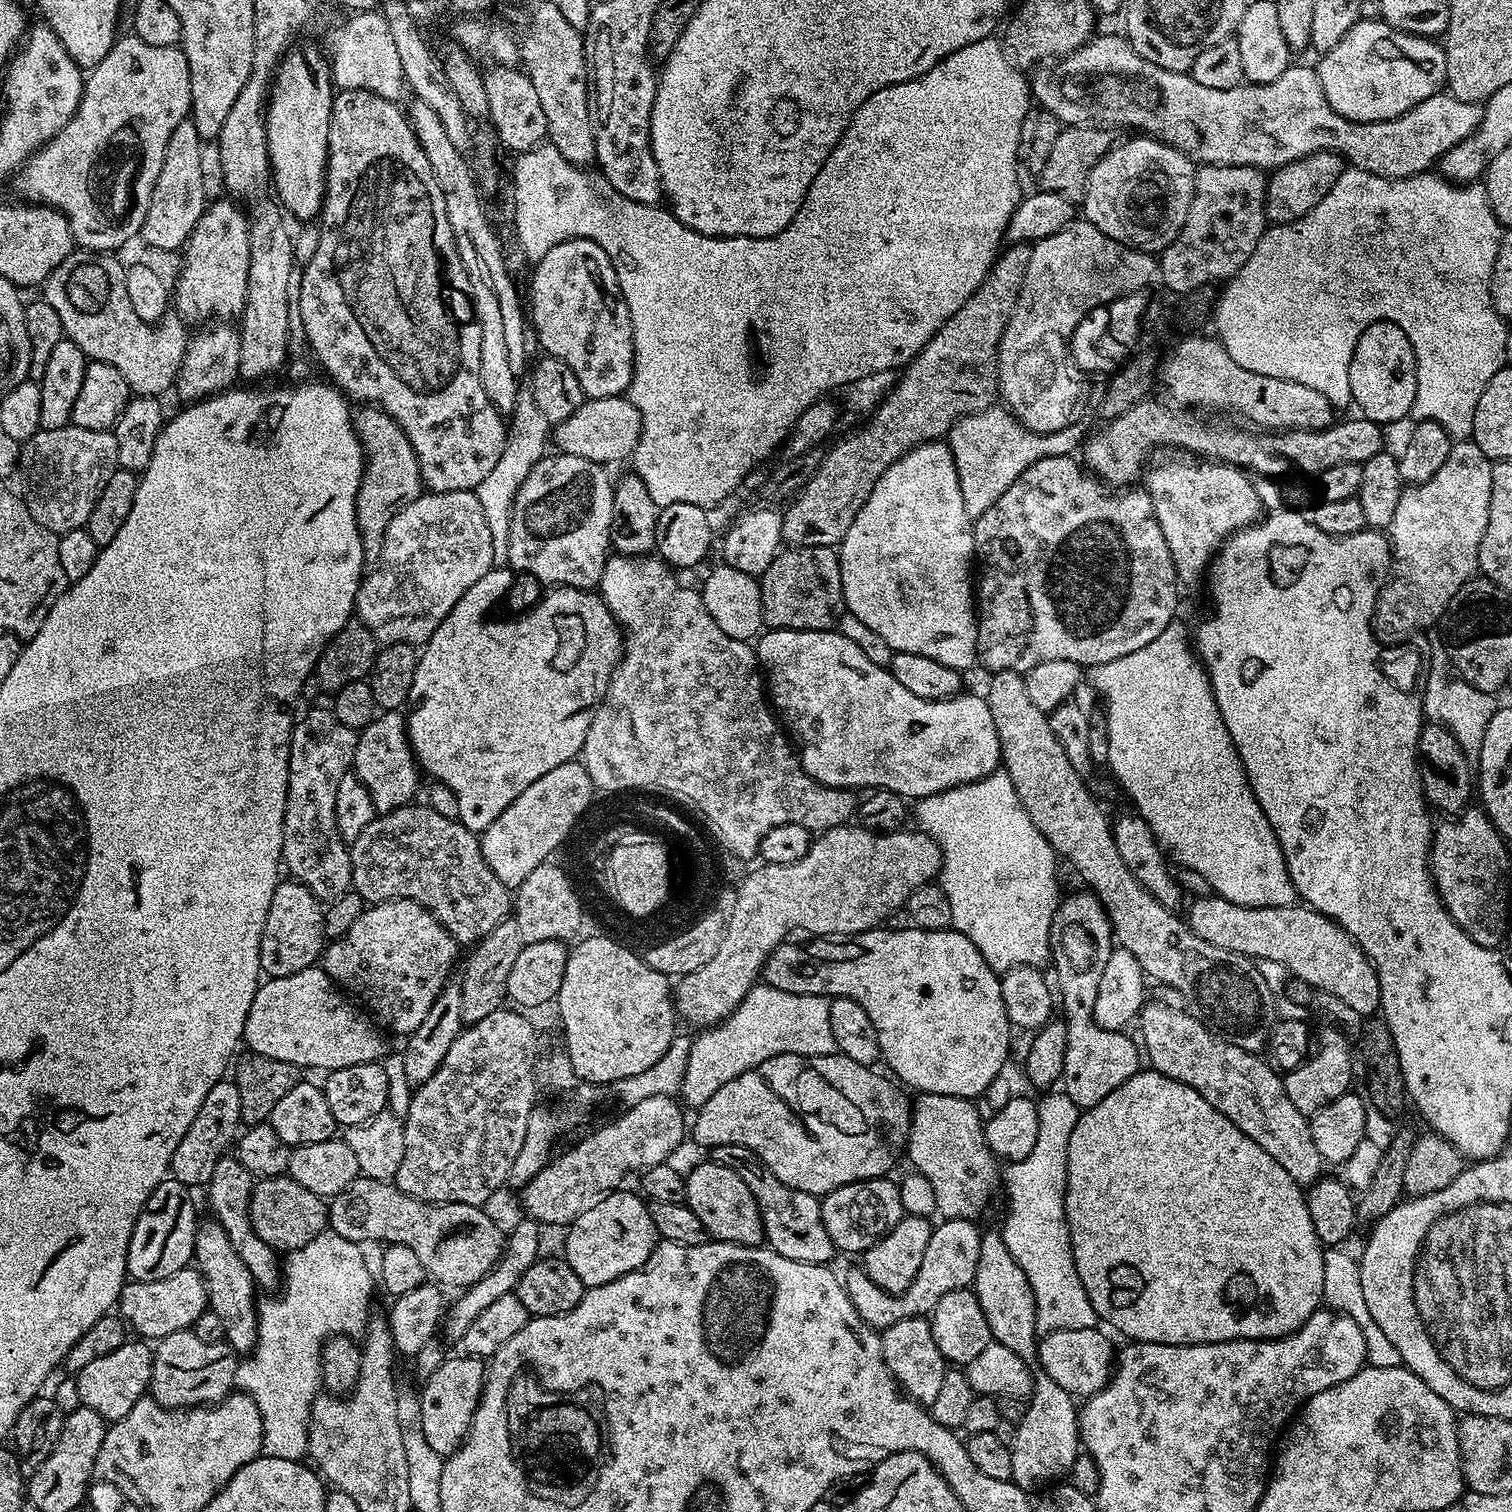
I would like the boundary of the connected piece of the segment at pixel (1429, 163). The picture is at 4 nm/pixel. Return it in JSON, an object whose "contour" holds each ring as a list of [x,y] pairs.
{"contour":[[[1093,35],[1080,48],[1069,52],[1068,56],[1070,68],[1080,72],[1082,76],[1080,80],[1074,80],[1076,84],[1070,84],[1070,92],[1080,92],[1078,88],[1084,88],[1084,82],[1090,82],[1090,86],[1082,90],[1082,98],[1092,98],[1092,126],[1133,124],[1136,130],[1143,130],[1147,135],[1179,148],[1185,156],[1201,165],[1249,164],[1261,170],[1275,170],[1315,152],[1334,152],[1351,167],[1397,180],[1429,171],[1441,156],[1472,135],[1484,118],[1484,108],[1480,104],[1462,102],[1450,94],[1437,94],[1426,98],[1426,102],[1418,102],[1418,106],[1403,112],[1401,116],[1389,120],[1347,120],[1345,116],[1335,112],[1326,100],[1322,82],[1316,77],[1316,69],[1312,66],[1290,66],[1269,84],[1245,82],[1230,90],[1210,90],[1210,86],[1194,82],[1188,72],[1166,70],[1162,66],[1154,66],[1154,62],[1146,62],[1146,58],[1139,56],[1123,35]]]}

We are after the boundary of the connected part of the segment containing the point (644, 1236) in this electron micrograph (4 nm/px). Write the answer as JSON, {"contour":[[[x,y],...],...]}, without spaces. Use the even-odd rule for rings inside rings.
{"contour":[[[617,1190],[603,1196],[597,1204],[590,1206],[590,1210],[586,1210],[586,1214],[572,1221],[567,1229],[569,1232],[564,1240],[562,1256],[568,1261],[570,1270],[582,1278],[585,1289],[614,1282],[638,1270],[656,1249],[658,1237],[651,1207],[635,1191],[624,1191]]]}

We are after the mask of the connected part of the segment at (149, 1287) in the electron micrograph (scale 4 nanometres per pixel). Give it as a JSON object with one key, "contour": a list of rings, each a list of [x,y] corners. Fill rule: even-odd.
{"contour":[[[189,1266],[170,1274],[170,1278],[158,1278],[158,1282],[132,1280],[125,1283],[120,1292],[118,1312],[123,1323],[133,1328],[137,1337],[148,1342],[162,1339],[166,1334],[191,1329],[192,1323],[208,1308],[208,1295],[204,1289],[204,1279],[195,1267]]]}

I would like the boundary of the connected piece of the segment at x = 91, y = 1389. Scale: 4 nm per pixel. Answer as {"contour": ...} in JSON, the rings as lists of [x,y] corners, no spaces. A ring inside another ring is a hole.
{"contour":[[[132,1338],[118,1346],[118,1350],[110,1350],[110,1354],[94,1358],[94,1362],[90,1362],[74,1376],[81,1405],[94,1410],[94,1414],[98,1414],[106,1422],[126,1418],[126,1414],[134,1410],[134,1402],[138,1402],[149,1391],[152,1383],[153,1351],[151,1343]]]}

